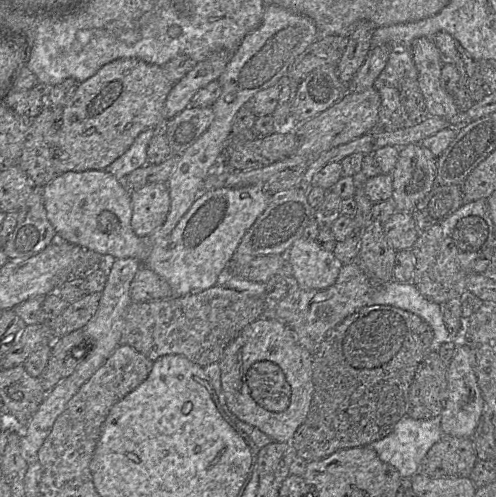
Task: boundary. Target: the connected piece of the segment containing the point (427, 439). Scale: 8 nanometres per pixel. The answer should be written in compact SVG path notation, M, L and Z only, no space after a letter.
M408 416L402 418L392 432L385 438L375 441L367 447L373 449L379 459L393 466L402 478L412 478L421 468L421 462L430 448L444 436L440 417L415 420Z

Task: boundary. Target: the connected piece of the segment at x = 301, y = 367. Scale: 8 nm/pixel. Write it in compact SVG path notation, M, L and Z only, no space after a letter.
M261 317L246 326L224 349L218 362L221 373L221 386L225 396L225 404L229 411L239 420L256 427L261 432L273 439L273 442L291 443L291 440L299 428L306 420L313 398L314 384L312 381L312 354L299 344L295 333L282 321L275 317Z

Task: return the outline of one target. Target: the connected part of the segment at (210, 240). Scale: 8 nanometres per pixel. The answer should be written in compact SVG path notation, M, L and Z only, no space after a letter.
M105 170L65 172L57 175L41 189L47 218L58 239L100 254L104 259L135 258L169 284L173 297L206 290L221 283L224 270L246 231L265 211L270 196L258 187L220 188L201 192L169 236L152 245L148 237L137 236L131 227L132 206L130 191L124 183Z

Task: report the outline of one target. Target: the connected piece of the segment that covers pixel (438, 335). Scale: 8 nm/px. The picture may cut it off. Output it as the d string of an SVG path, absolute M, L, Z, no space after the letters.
M393 280L377 288L372 294L371 304L400 308L425 320L433 330L432 352L438 352L441 345L452 338L444 324L441 305L424 298L412 282Z

